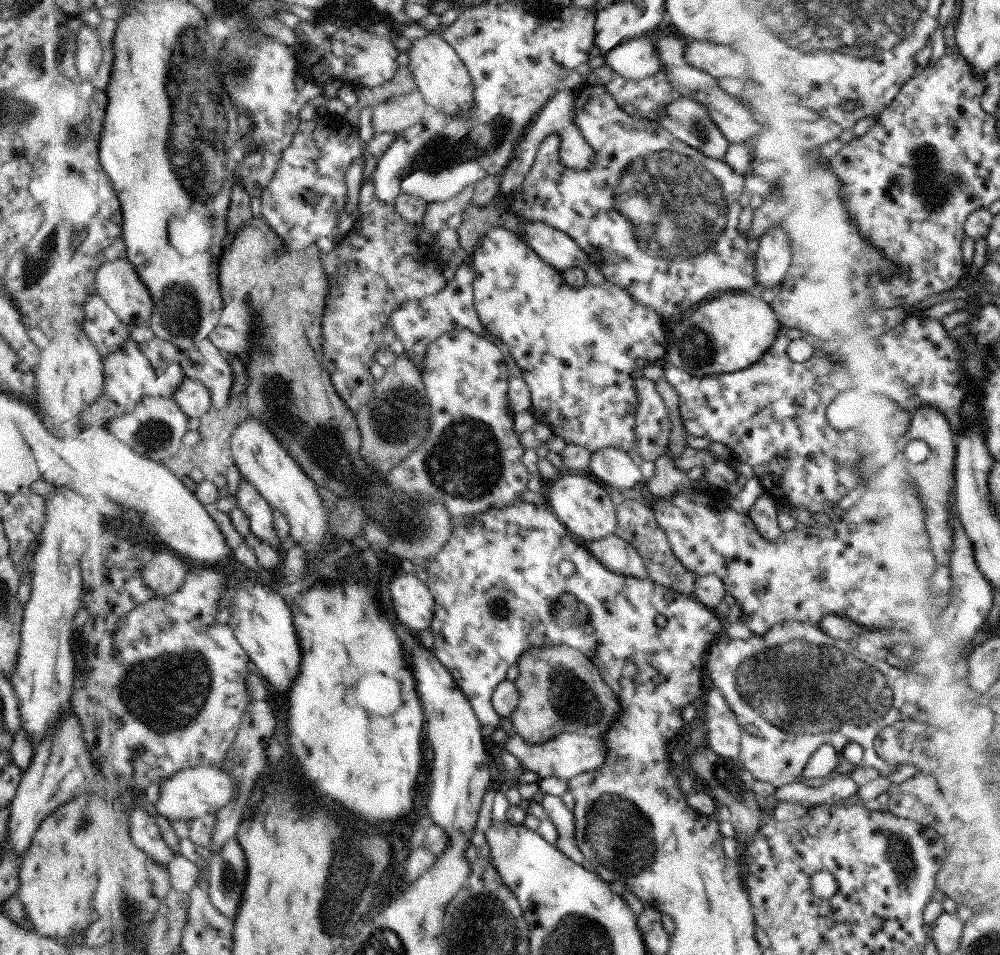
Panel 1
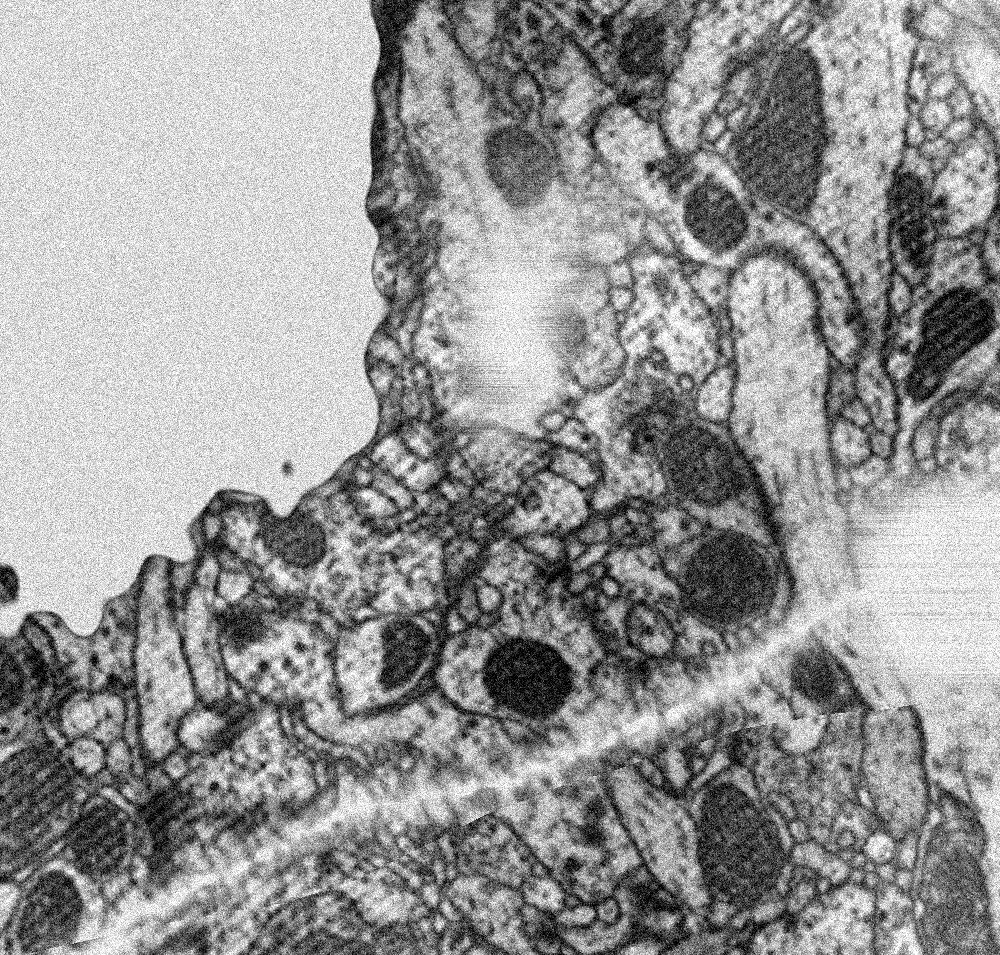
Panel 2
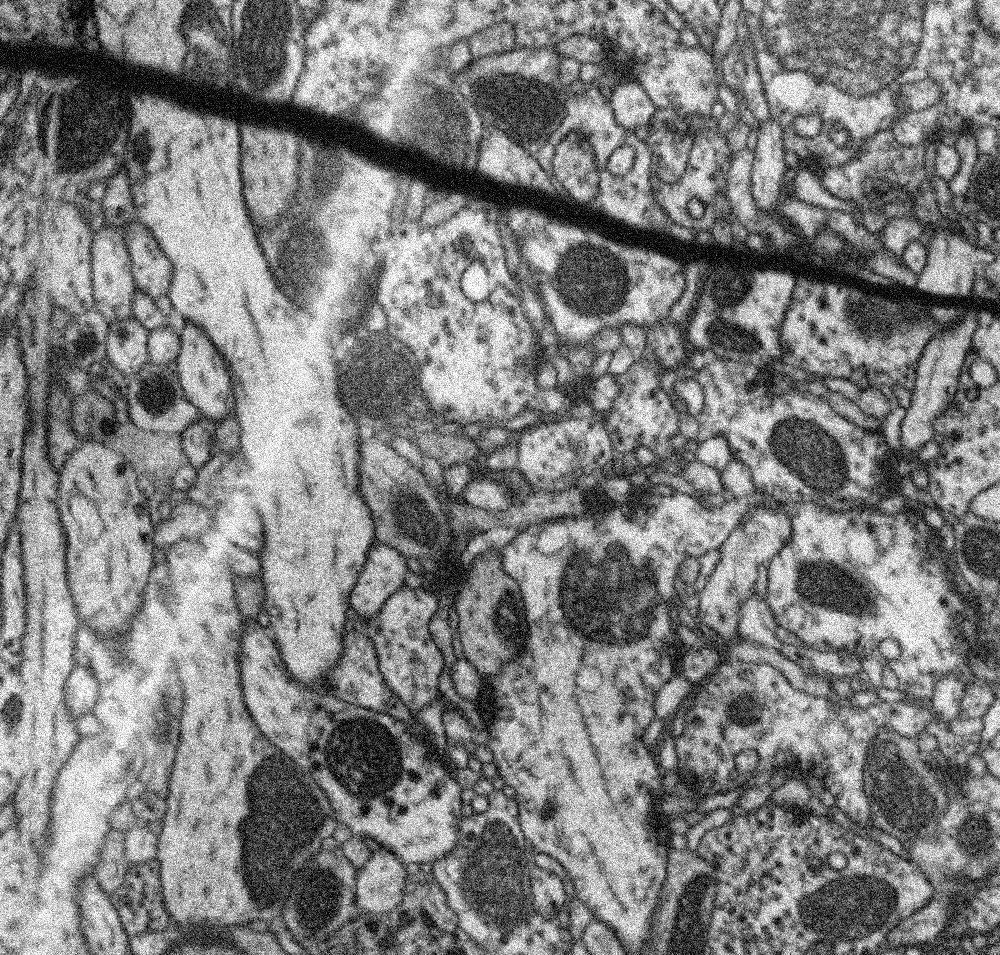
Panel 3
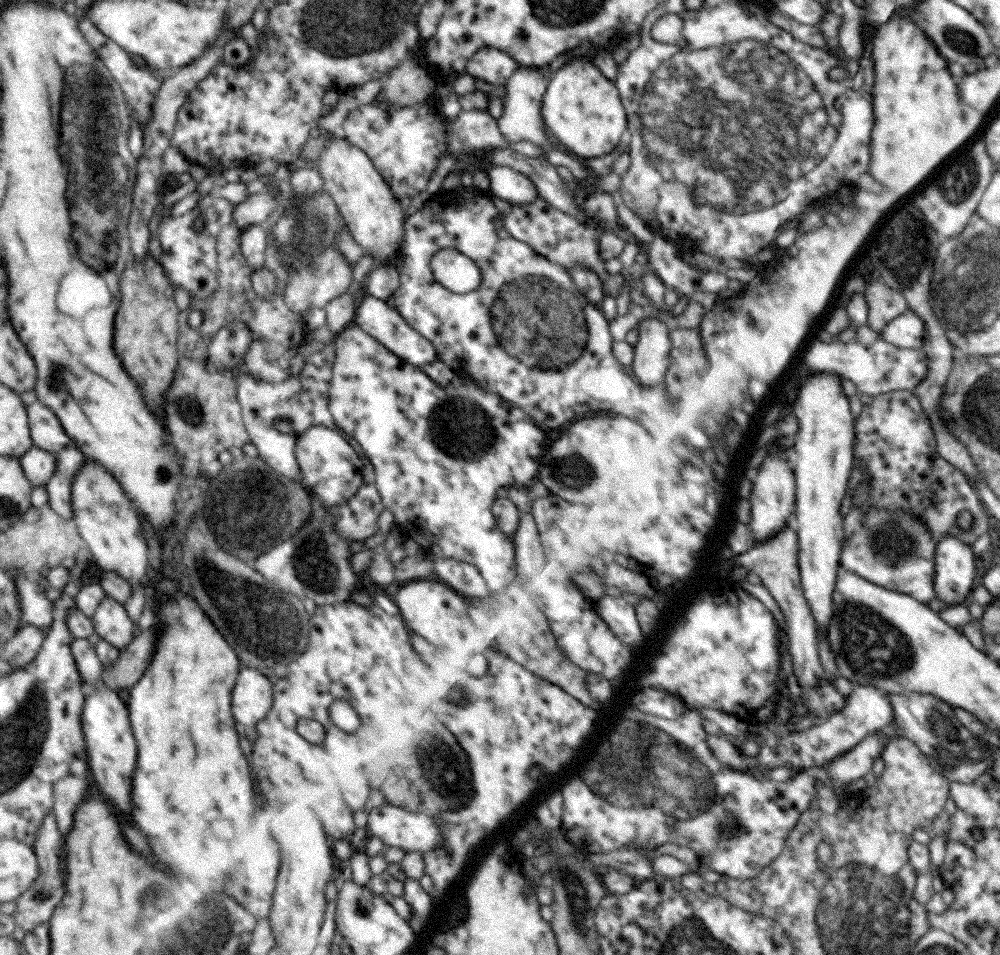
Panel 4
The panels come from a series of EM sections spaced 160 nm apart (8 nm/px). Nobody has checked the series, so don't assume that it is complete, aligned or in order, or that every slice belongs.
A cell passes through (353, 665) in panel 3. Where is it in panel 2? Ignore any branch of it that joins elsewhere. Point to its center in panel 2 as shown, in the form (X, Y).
(709, 284)

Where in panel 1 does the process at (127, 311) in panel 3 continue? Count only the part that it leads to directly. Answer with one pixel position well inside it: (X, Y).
(131, 380)

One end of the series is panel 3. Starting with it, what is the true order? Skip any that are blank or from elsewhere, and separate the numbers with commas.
3, 2, 4, 1

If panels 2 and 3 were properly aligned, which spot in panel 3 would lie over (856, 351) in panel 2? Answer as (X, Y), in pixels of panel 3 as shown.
(224, 608)

